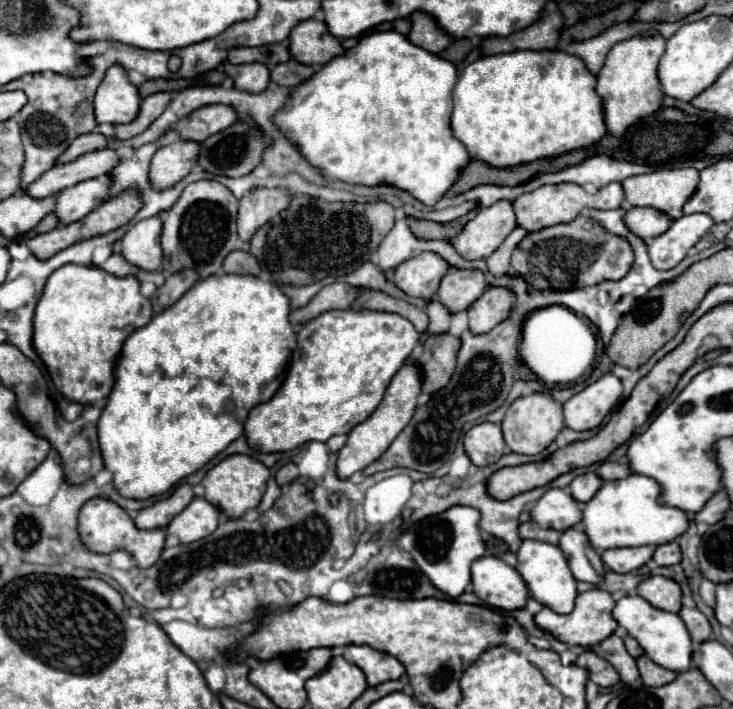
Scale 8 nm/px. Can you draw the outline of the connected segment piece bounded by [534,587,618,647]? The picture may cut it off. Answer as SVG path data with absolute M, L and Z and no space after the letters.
M590 589L584 593L578 593L576 597L576 607L572 613L568 615L558 615L552 609L544 607L538 615L534 615L534 621L540 629L552 633L558 641L568 643L568 645L582 645L582 647L594 647L600 641L604 641L606 637L610 637L614 633L614 629L618 627L618 623L612 617L612 609L614 609L614 599L608 591L604 589Z

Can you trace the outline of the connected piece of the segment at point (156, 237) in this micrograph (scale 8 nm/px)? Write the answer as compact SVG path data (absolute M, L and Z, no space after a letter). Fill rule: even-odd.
M158 215L138 221L130 227L130 231L122 237L120 253L132 265L138 265L146 271L156 271L162 267L162 219Z

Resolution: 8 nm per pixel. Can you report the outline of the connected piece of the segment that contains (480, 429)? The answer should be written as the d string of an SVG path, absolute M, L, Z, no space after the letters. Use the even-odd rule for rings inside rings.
M478 423L464 435L464 449L474 465L492 465L504 455L504 439L498 423Z

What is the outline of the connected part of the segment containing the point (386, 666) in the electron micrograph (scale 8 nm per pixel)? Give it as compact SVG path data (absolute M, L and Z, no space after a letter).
M368 645L344 647L344 659L358 665L364 671L370 687L380 685L384 681L400 679L400 675L404 675L404 665L398 659L394 659L388 653L376 651Z

